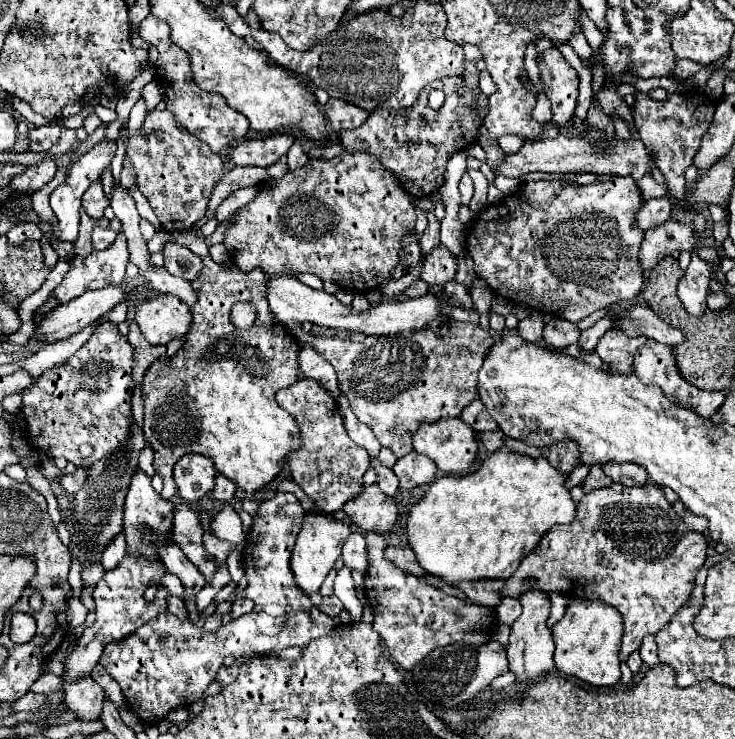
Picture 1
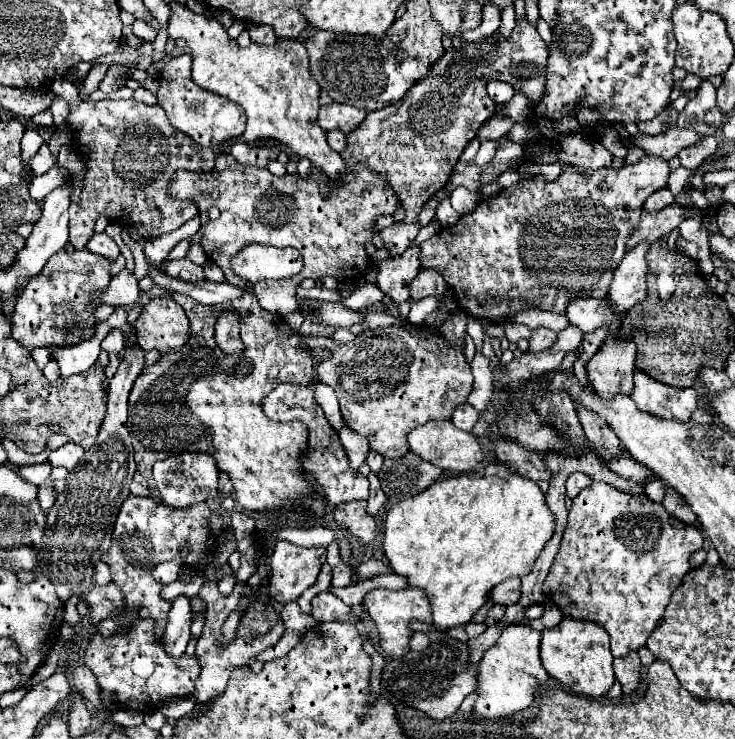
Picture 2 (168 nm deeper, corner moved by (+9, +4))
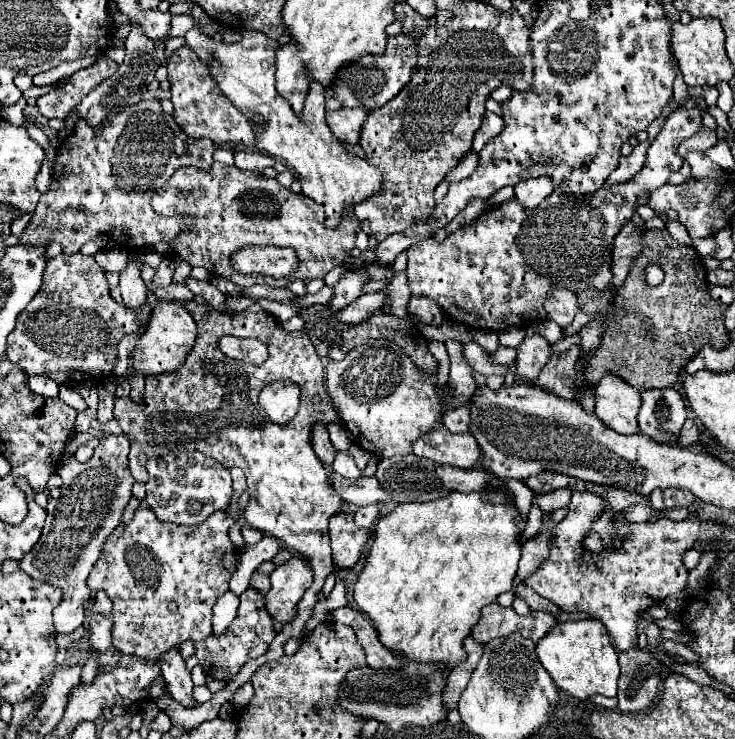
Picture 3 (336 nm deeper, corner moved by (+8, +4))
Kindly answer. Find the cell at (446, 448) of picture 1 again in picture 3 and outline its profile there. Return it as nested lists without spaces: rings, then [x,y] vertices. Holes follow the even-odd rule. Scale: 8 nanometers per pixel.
[[[442,424],[438,428],[432,428],[430,432],[422,434],[414,444],[414,454],[434,460],[438,464],[450,464],[464,470],[470,470],[476,466],[478,458],[482,456],[482,450],[478,448],[478,442],[470,432],[466,434],[452,434]]]

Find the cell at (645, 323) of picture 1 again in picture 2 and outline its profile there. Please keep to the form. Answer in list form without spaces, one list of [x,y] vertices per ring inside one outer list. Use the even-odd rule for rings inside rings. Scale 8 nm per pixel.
[[[579,298],[579,300],[571,300],[567,304],[565,316],[569,320],[571,326],[581,328],[583,334],[595,332],[601,326],[609,326],[611,332],[615,334],[623,322],[623,316],[613,316],[613,310],[609,308],[609,304],[605,302],[605,298],[597,300],[597,298]]]

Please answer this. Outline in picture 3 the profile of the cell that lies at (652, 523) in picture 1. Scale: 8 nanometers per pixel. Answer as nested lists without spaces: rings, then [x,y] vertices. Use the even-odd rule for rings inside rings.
[[[588,490],[574,492],[568,506],[568,516],[554,526],[550,558],[526,584],[554,602],[562,612],[568,612],[568,598],[582,598],[582,612],[596,616],[606,626],[618,652],[628,652],[636,648],[636,630],[642,614],[658,602],[664,602],[670,594],[686,592],[688,570],[682,556],[696,544],[696,538],[684,530],[684,522],[662,518],[642,524],[626,522],[626,526],[632,526],[632,536],[620,550],[602,548],[602,552],[590,552],[582,540],[606,512],[606,498]]]

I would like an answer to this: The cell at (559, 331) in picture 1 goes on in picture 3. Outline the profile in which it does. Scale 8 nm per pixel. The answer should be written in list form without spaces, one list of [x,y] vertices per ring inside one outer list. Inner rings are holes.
[[[530,334],[518,344],[516,352],[518,352],[518,374],[528,382],[532,382],[534,378],[538,378],[538,372],[542,370],[546,360],[550,360],[552,346],[544,336]]]

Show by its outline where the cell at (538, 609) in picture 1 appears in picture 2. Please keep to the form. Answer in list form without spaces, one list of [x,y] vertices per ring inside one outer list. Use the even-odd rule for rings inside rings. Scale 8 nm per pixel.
[[[507,626],[495,646],[491,646],[477,666],[477,700],[473,704],[473,718],[477,720],[499,720],[509,718],[515,712],[527,710],[539,692],[547,684],[549,674],[539,660],[541,632],[529,626]]]

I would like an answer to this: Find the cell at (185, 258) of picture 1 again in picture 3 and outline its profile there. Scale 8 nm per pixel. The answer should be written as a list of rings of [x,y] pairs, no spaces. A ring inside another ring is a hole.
[[[188,276],[188,278],[184,280],[184,284],[186,284],[194,294],[200,294],[202,298],[206,298],[210,306],[214,306],[216,310],[226,312],[226,310],[224,310],[226,294],[222,294],[222,292],[220,292],[212,282],[208,282],[208,280],[196,280],[196,278]]]

